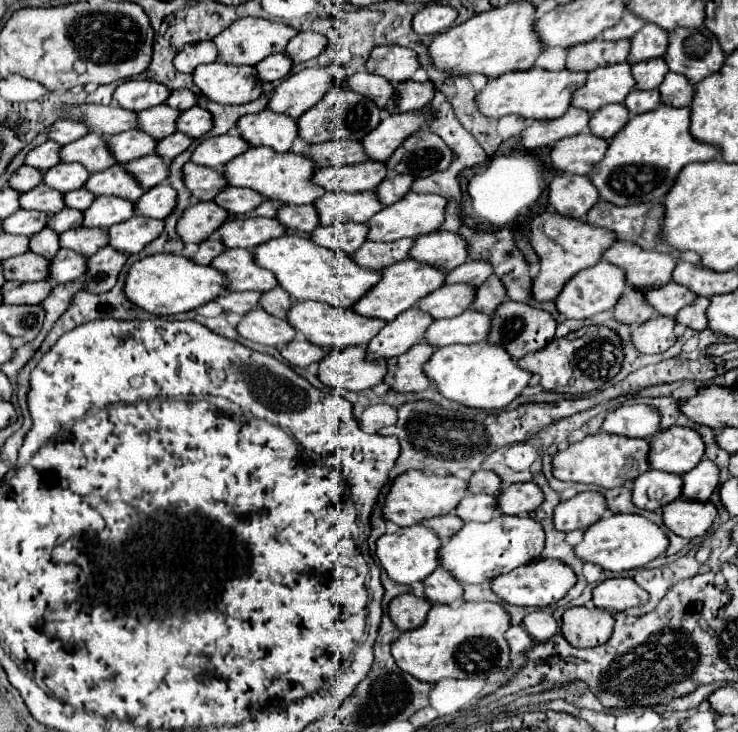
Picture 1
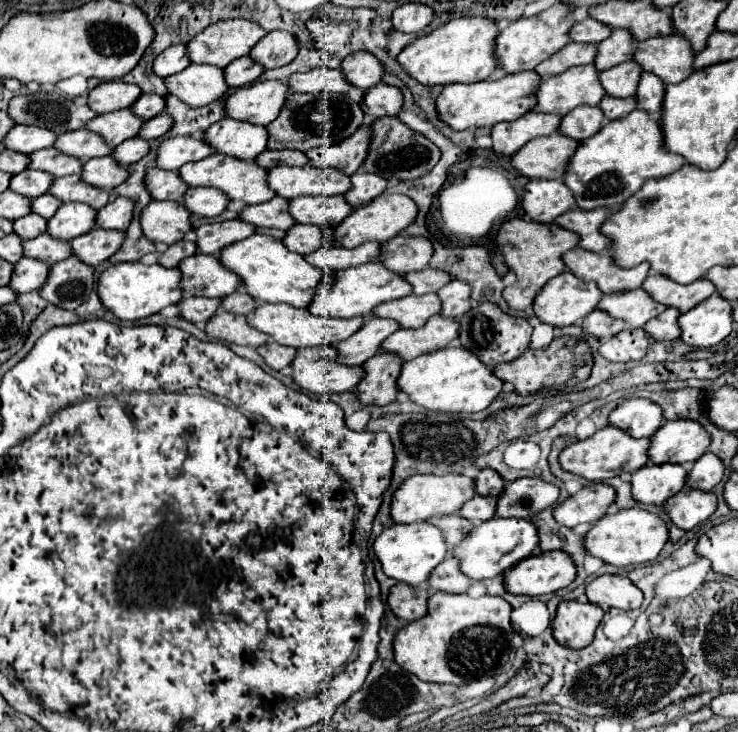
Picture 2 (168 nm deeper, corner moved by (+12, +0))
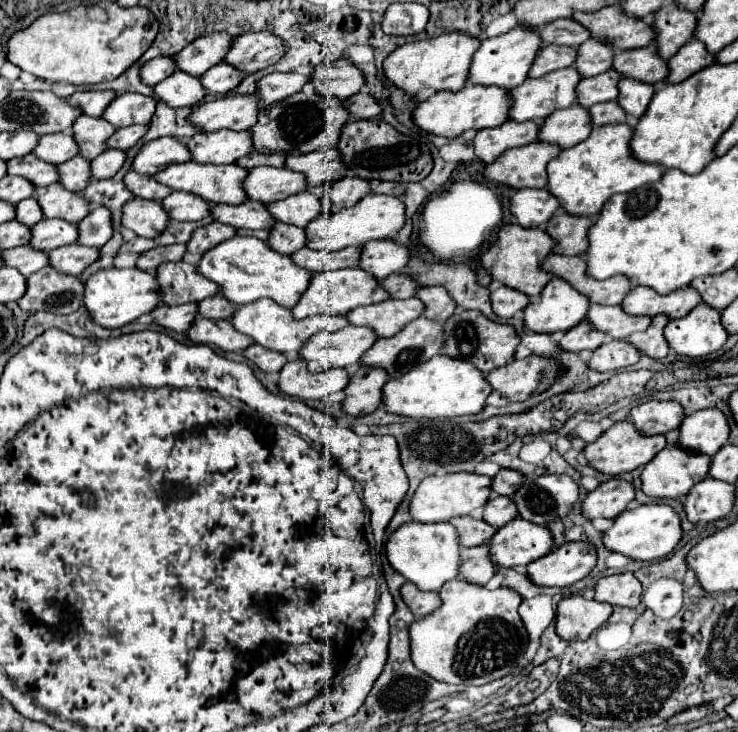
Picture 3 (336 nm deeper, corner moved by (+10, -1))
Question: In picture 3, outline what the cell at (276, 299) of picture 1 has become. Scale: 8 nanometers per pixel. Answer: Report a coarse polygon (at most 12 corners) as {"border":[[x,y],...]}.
{"border":[[222,295],[200,301],[200,315],[230,319],[236,305]]}

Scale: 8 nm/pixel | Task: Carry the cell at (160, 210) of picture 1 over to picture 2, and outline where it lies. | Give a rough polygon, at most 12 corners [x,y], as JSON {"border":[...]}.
{"border":[[114,198],[96,214],[96,226],[126,230],[132,202]]}

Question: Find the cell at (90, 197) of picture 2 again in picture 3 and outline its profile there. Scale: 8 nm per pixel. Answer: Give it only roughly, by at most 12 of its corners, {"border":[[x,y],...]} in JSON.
{"border":[[54,183],[36,189],[44,217],[80,223],[88,199]]}

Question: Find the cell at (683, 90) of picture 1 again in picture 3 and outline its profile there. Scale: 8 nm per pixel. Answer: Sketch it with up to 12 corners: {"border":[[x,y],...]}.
{"border":[[634,79],[618,83],[618,103],[635,127],[654,97],[654,87]]}

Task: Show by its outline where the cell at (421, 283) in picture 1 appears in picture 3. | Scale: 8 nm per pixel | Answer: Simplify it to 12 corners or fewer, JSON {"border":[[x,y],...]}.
{"border":[[368,271],[316,273],[296,319],[346,315],[390,293]]}

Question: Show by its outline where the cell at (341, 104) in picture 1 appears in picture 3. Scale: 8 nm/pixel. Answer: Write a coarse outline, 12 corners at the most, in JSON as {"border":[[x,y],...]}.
{"border":[[300,91],[264,107],[250,131],[258,153],[334,147],[342,99]]}

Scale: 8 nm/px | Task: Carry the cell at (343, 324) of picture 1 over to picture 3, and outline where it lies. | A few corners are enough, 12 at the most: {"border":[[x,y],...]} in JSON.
{"border":[[276,301],[238,307],[232,325],[262,347],[292,355],[342,315],[294,319]]}

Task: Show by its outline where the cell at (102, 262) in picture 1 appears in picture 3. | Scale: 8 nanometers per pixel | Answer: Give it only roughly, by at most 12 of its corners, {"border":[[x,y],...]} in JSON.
{"border":[[40,269],[28,277],[22,311],[74,313],[84,281]]}

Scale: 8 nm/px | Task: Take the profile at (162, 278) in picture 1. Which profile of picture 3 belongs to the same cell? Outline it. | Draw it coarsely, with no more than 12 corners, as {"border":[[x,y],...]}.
{"border":[[102,269],[86,309],[116,329],[162,303],[156,273]]}

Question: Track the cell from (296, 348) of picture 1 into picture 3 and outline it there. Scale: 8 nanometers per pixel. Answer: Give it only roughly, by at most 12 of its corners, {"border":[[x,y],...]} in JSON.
{"border":[[250,345],[246,359],[274,373],[286,365],[286,355],[262,345]]}

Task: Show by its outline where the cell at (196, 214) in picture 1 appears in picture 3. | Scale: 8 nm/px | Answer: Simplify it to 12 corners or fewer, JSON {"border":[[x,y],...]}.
{"border":[[136,197],[124,227],[154,239],[170,217],[160,201]]}

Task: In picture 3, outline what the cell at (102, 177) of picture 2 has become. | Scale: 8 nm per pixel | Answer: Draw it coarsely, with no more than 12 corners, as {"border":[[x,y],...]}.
{"border":[[74,157],[58,165],[62,185],[84,191],[92,183],[90,161]]}

